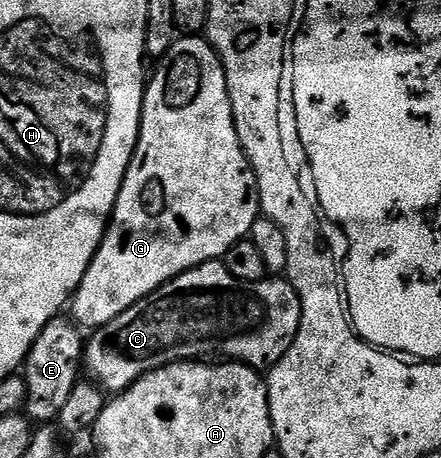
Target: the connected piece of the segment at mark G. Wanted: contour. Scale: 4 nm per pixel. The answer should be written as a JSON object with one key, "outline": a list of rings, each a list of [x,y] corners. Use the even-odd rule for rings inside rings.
{"outline":[[[184,34],[173,39],[170,50],[164,56],[159,57],[157,64],[160,65],[157,66],[153,76],[151,73],[144,90],[144,105],[140,115],[140,137],[136,143],[130,166],[124,175],[116,204],[112,207],[108,229],[104,231],[102,242],[98,246],[82,282],[70,297],[71,319],[84,330],[86,328],[88,328],[87,330],[104,328],[114,318],[118,318],[118,314],[130,310],[130,306],[134,306],[134,302],[144,300],[154,290],[158,290],[163,284],[182,275],[186,270],[196,268],[199,264],[205,264],[211,260],[220,260],[226,254],[226,250],[230,250],[230,246],[234,246],[239,240],[245,239],[251,233],[254,222],[261,215],[260,191],[256,188],[256,175],[242,150],[240,139],[236,133],[226,74],[216,49],[208,43],[203,35]]]}

